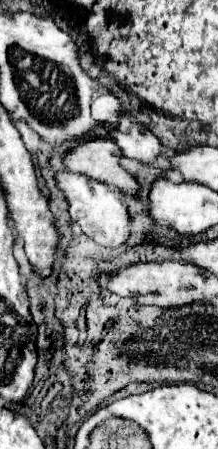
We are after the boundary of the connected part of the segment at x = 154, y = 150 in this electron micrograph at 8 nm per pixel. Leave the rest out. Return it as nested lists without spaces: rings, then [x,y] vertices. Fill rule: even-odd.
[[[132,124],[130,134],[120,132],[118,128],[110,126],[110,134],[114,136],[116,144],[122,148],[122,154],[130,160],[136,160],[140,164],[150,164],[164,152],[164,144],[142,124]]]

